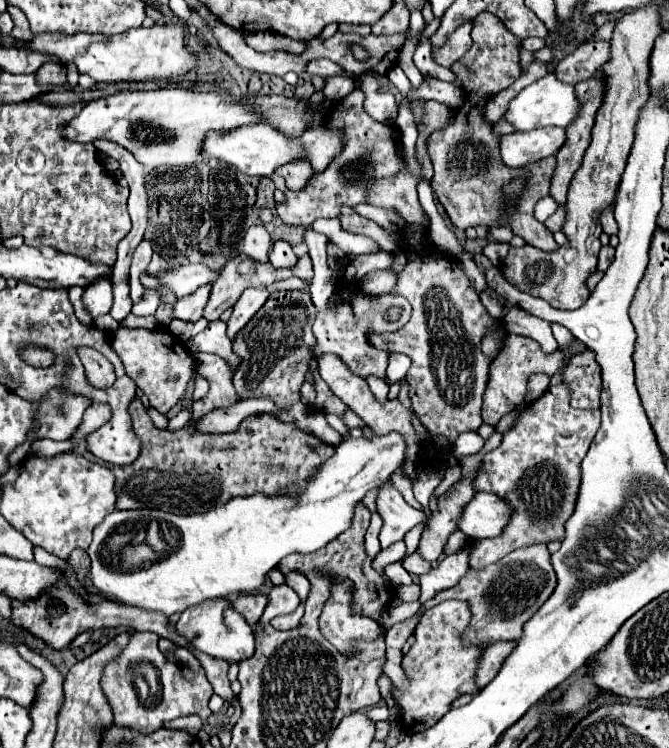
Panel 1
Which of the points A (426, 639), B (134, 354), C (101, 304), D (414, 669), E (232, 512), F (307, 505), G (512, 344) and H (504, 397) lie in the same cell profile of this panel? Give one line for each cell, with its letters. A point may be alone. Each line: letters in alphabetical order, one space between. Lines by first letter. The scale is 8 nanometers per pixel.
A D
B
C
E F
G H

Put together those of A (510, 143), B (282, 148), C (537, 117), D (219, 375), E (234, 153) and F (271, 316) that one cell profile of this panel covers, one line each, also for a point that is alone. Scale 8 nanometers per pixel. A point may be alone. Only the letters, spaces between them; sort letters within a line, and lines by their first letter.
A
B E
C
D
F

